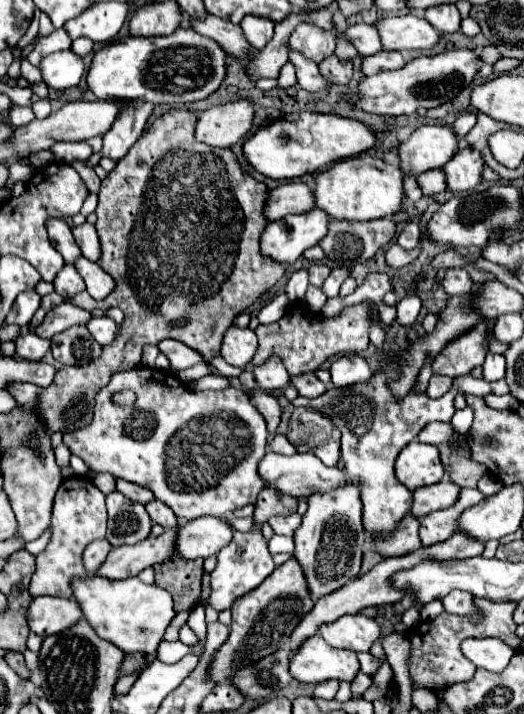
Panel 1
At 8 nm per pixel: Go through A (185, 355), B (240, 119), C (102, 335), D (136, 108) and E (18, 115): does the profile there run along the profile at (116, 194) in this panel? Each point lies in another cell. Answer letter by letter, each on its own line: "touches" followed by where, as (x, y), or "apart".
A: touches (185, 344)
B: touches (204, 142)
C: touches (114, 338)
D: touches (131, 147)
E: apart

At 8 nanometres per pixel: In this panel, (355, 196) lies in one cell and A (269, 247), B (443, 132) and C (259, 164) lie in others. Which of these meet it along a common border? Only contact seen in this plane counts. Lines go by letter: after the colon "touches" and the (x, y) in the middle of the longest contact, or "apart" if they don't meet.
A: touches (323, 210)
B: touches (400, 169)
C: touches (337, 161)

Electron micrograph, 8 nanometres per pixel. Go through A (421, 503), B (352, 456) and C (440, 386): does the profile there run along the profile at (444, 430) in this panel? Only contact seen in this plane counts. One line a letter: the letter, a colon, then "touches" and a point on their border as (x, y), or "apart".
A: apart
B: touches (429, 423)
C: apart

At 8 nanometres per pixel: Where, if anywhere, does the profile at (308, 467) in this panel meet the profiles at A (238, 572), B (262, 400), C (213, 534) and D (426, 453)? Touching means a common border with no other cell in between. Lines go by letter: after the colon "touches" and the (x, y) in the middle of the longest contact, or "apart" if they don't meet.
A: apart
B: apart
C: apart
D: apart

